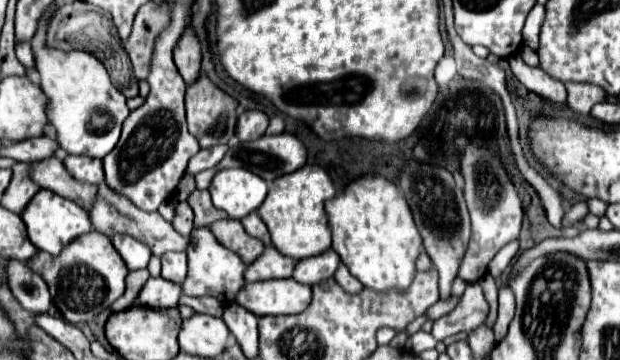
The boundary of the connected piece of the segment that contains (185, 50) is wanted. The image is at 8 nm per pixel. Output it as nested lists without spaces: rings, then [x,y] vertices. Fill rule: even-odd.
[[[188,21],[184,35],[178,39],[178,43],[174,47],[174,63],[188,85],[194,83],[196,77],[200,75],[200,61],[202,61],[200,41],[198,41],[198,35]]]

